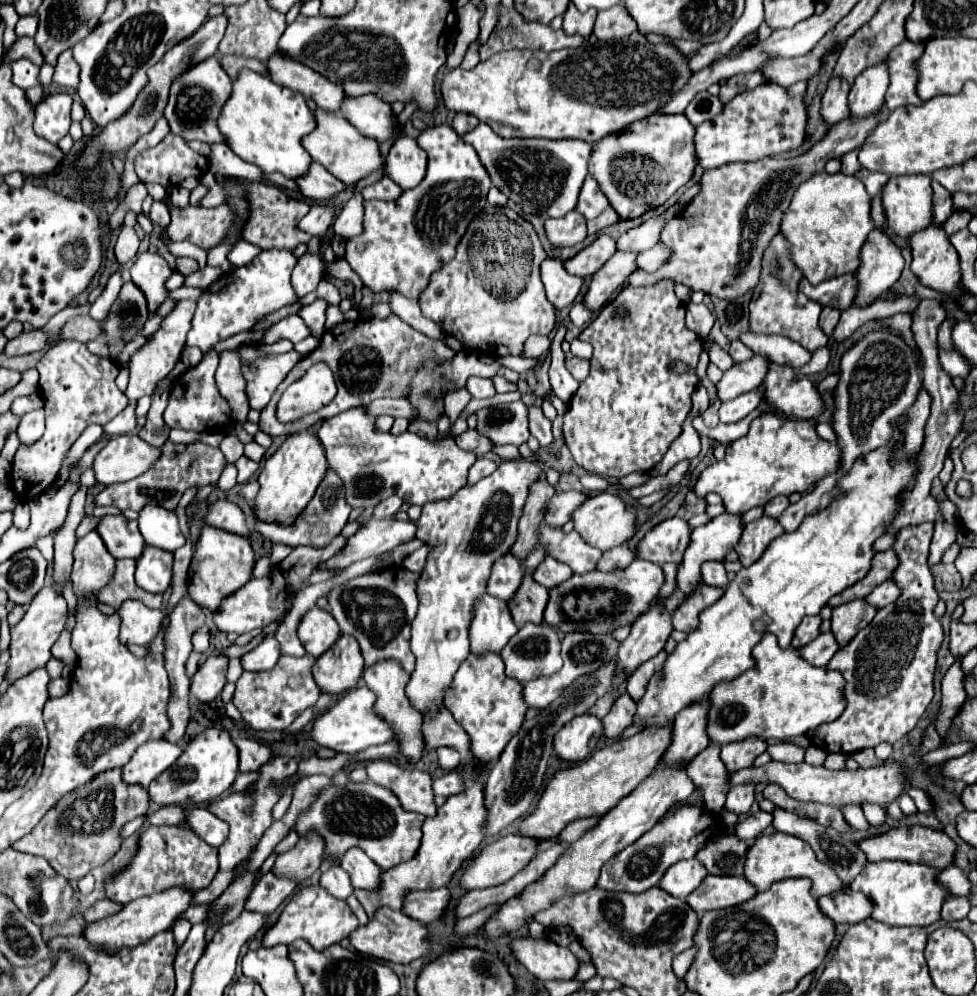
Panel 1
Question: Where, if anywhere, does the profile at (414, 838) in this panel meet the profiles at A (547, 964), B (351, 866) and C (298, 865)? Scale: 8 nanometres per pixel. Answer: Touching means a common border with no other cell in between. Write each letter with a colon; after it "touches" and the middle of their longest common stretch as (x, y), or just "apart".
A: apart
B: touches (365, 853)
C: touches (319, 837)

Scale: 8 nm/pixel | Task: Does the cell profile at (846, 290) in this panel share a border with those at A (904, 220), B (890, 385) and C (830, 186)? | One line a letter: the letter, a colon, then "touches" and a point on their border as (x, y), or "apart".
A: apart
B: apart
C: touches (826, 279)

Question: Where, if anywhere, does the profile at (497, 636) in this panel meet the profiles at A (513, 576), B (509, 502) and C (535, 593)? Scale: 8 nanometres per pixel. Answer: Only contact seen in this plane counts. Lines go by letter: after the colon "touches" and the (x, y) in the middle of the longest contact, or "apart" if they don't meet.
A: touches (495, 596)
B: touches (471, 620)
C: touches (511, 616)

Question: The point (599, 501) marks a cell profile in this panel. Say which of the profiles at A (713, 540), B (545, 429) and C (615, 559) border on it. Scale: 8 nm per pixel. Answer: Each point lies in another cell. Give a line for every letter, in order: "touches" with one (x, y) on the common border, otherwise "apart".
A: apart
B: apart
C: touches (614, 547)

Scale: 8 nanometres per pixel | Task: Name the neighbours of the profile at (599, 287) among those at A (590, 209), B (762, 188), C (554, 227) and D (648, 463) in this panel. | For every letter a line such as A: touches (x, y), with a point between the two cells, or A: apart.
A: apart
B: touches (629, 275)
C: apart
D: touches (609, 300)

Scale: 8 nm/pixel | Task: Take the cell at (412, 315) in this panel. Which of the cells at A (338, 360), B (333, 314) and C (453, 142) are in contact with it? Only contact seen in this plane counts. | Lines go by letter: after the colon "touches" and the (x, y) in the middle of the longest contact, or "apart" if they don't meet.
A: touches (415, 328)
B: apart
C: touches (402, 294)

